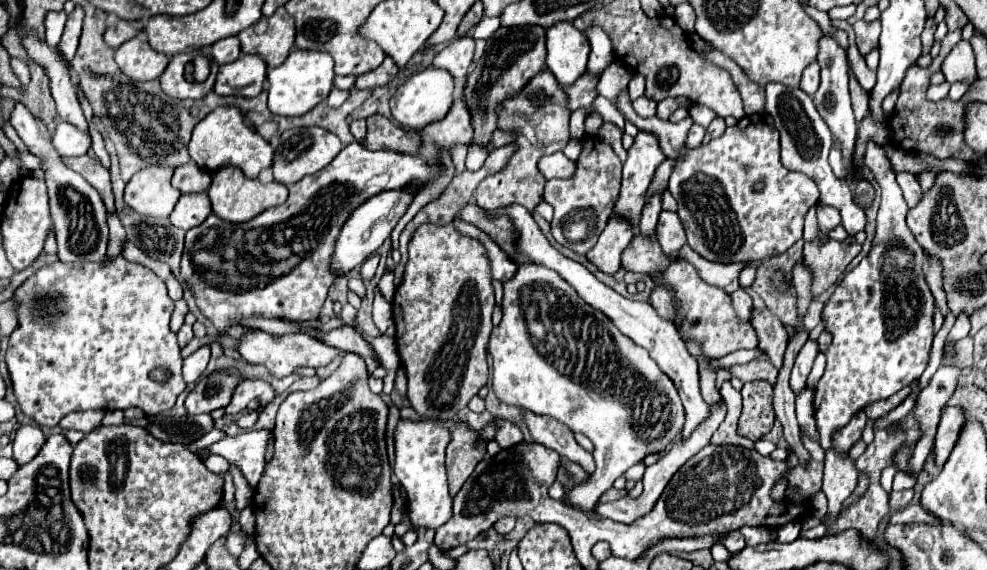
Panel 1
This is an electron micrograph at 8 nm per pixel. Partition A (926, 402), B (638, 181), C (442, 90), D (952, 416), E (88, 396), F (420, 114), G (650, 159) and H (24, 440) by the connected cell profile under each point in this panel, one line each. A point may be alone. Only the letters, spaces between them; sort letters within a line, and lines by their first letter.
A
B G
C F
D
E
H

